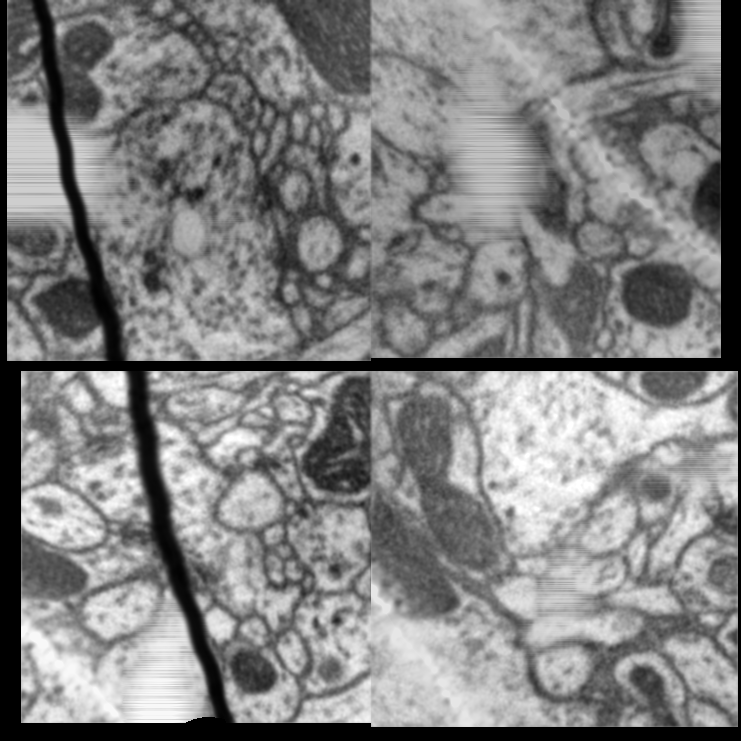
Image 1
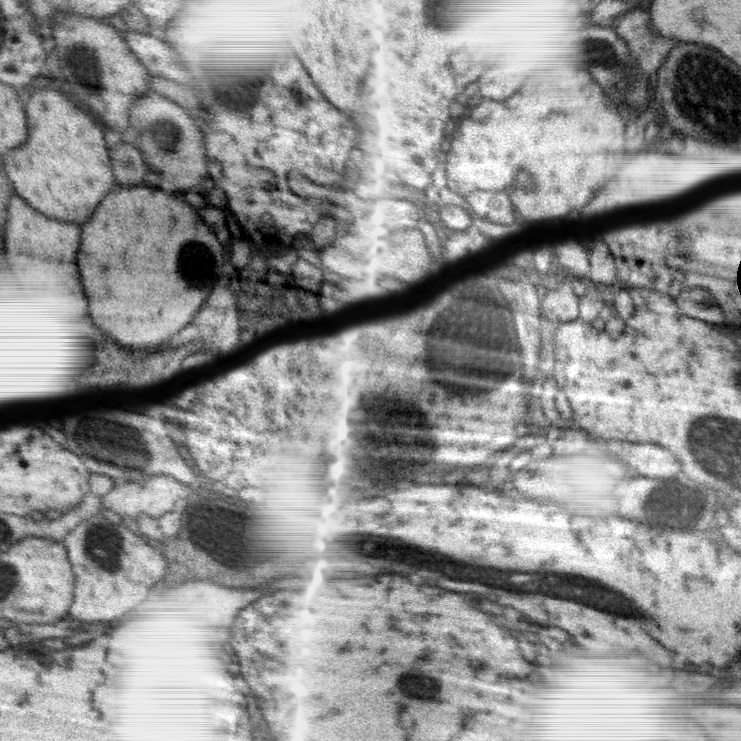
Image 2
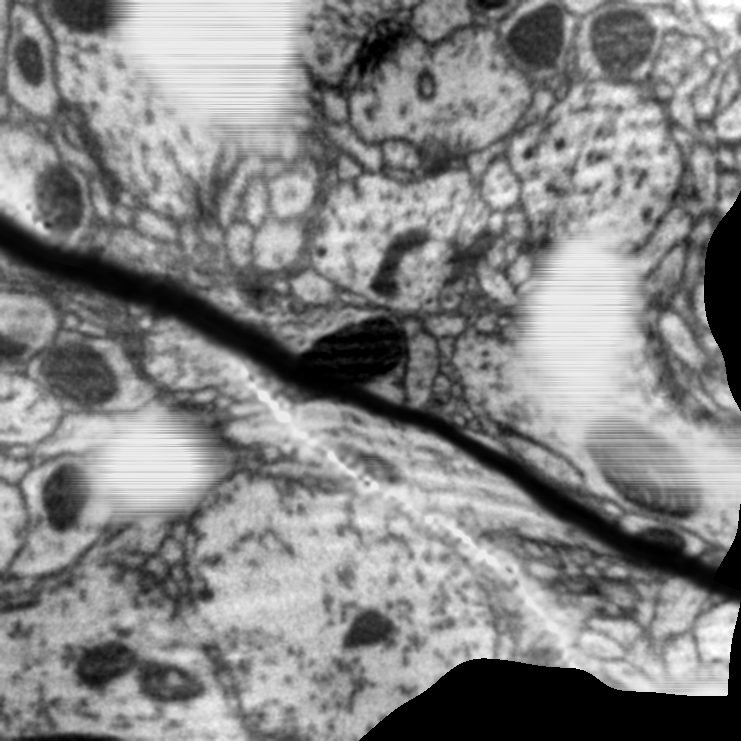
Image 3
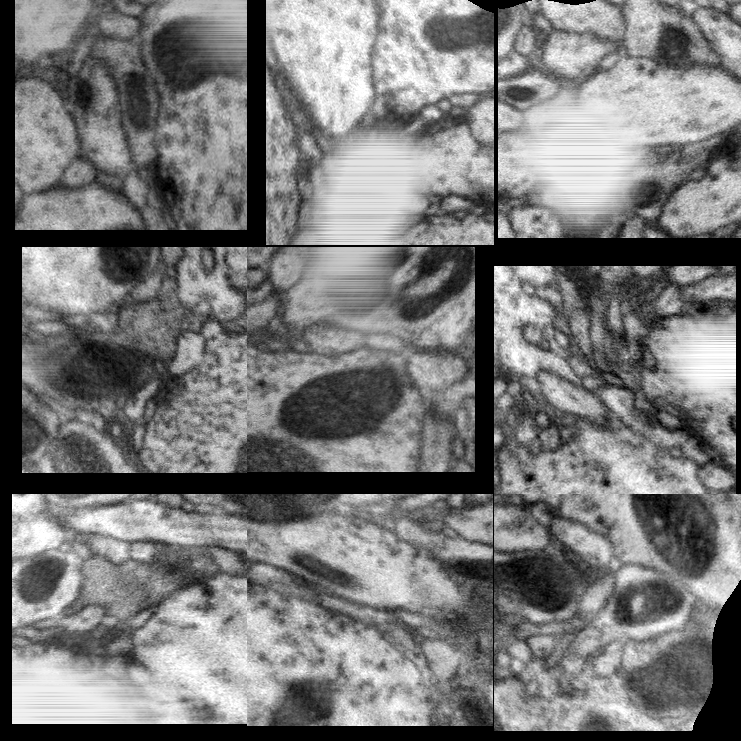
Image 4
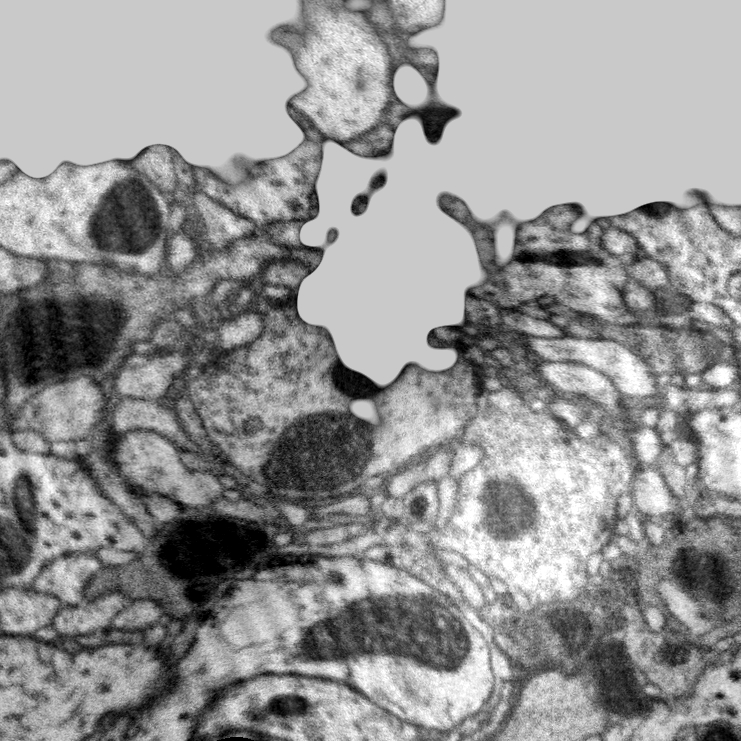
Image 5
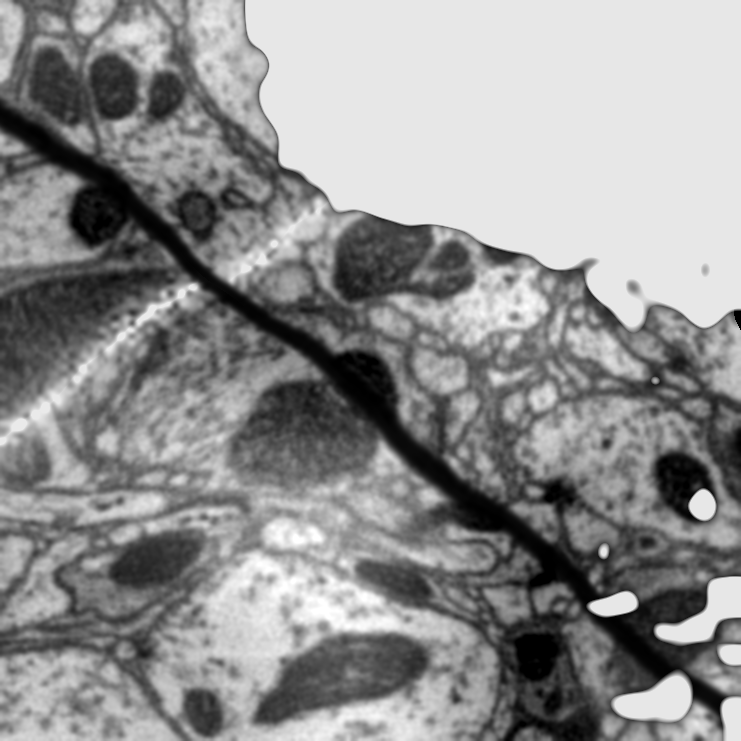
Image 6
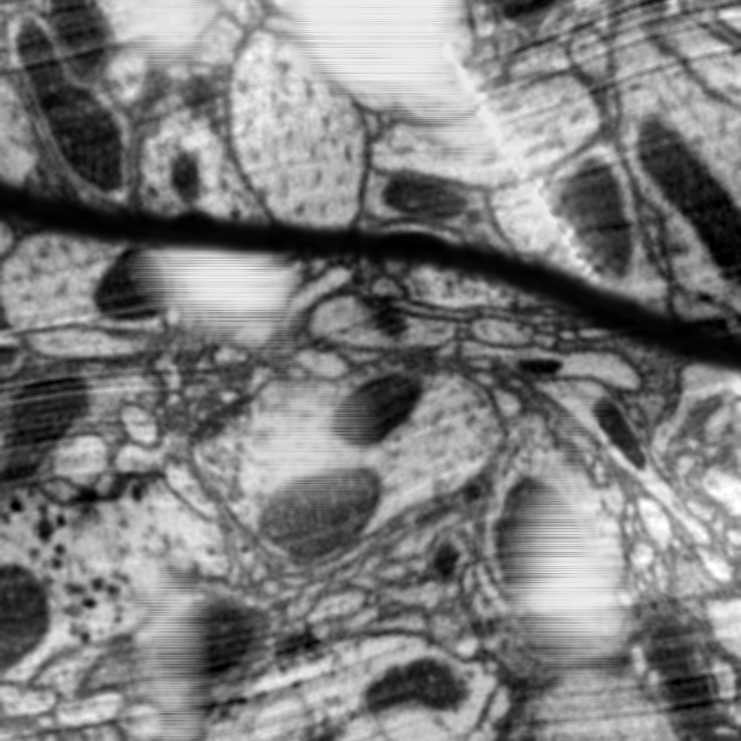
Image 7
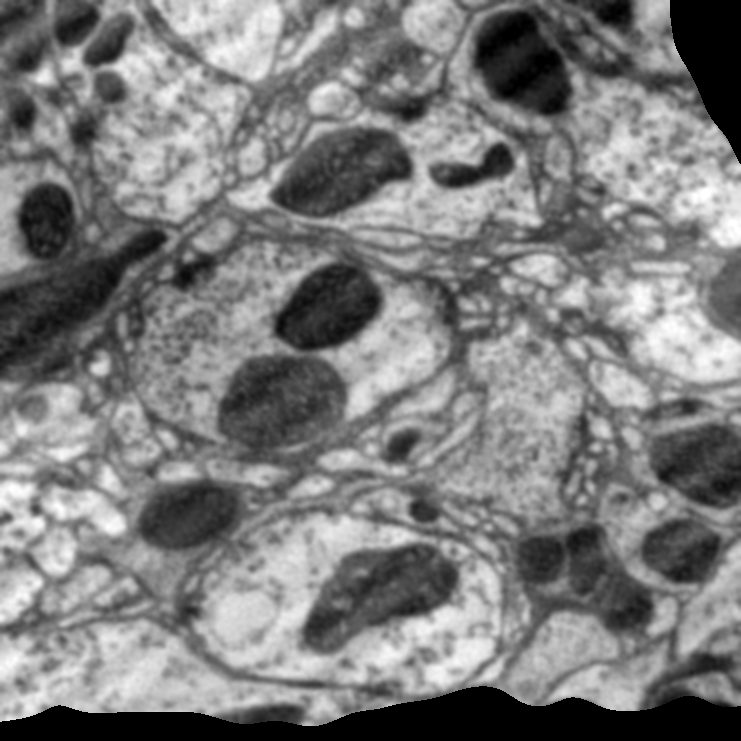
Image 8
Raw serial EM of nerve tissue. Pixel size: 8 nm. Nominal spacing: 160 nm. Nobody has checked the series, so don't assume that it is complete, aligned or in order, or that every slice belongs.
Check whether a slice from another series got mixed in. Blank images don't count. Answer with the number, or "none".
1

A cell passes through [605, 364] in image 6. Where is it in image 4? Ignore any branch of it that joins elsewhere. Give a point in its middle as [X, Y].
[580, 402]

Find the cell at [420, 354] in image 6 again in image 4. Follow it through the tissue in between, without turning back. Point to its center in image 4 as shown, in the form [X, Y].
[432, 372]

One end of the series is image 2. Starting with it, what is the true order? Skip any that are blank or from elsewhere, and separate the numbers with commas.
2, 3, 4, 6, 8, 5, 7

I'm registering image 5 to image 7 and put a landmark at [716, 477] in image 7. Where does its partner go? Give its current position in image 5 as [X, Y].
[723, 472]

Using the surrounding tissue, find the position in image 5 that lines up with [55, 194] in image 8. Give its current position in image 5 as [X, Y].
[142, 180]

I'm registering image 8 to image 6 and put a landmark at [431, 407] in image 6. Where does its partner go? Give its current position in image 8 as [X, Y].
[437, 281]

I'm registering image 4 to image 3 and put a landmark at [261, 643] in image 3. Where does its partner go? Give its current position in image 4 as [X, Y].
[203, 700]

